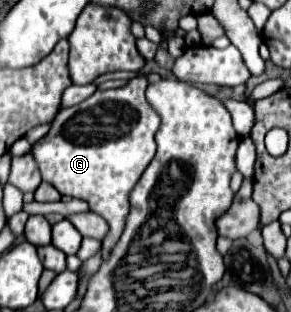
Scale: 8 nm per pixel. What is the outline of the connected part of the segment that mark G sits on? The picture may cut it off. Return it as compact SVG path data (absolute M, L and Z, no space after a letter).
M135 77L119 89L95 91L83 103L63 109L55 117L49 133L41 141L37 141L33 147L33 155L39 163L43 181L51 183L61 195L69 195L69 197L87 201L89 209L95 211L97 215L101 215L109 223L109 233L103 239L103 259L107 259L111 247L117 243L117 239L125 227L125 219L129 213L129 191L139 181L145 167L151 163L153 137L161 125L161 117L145 99L145 87L147 87L147 79Z

